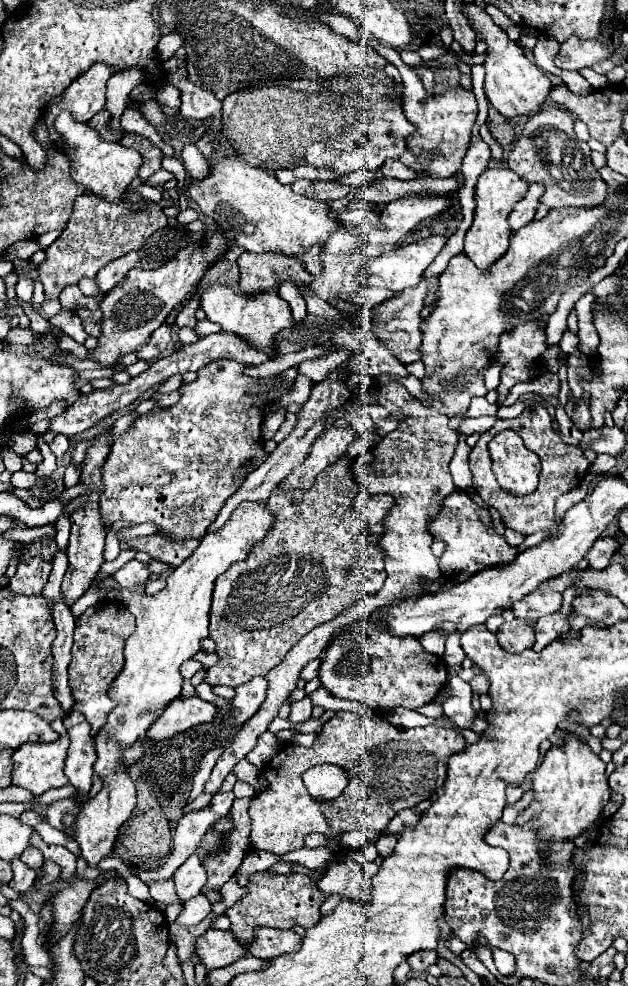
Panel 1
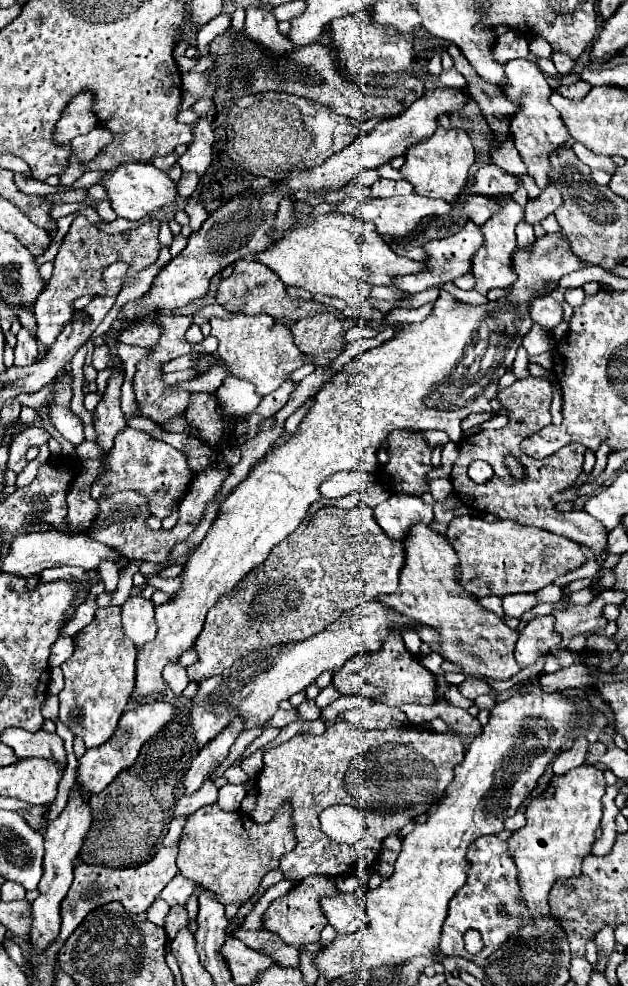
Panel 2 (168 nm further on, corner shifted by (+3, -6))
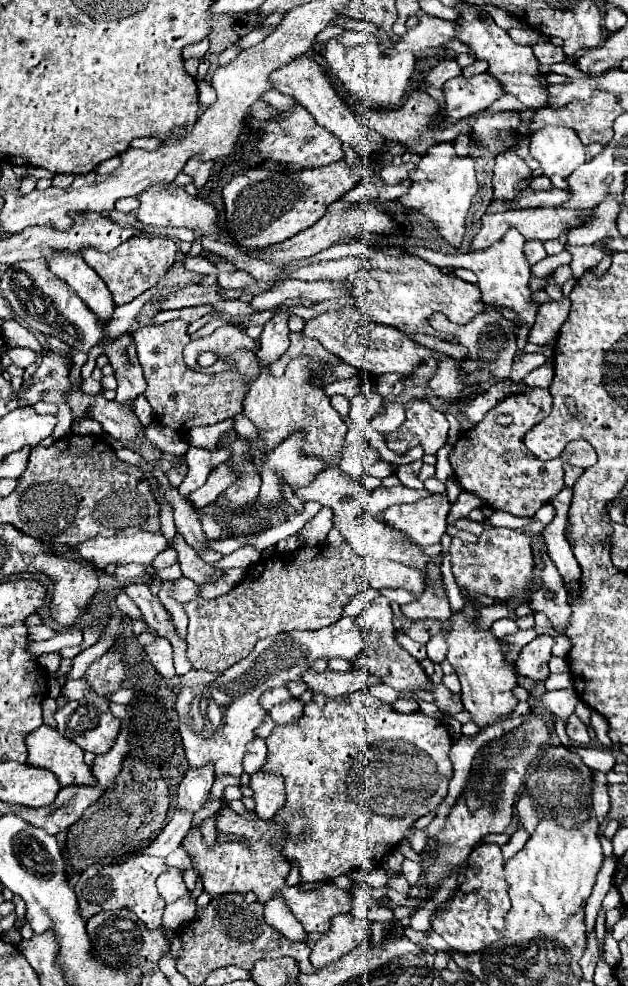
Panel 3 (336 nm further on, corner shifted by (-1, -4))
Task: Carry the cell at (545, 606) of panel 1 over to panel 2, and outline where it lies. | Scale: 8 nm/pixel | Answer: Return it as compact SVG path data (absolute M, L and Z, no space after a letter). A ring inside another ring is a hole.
M552 614L534 616L520 630L520 638L514 648L514 658L520 666L532 664L542 652L548 652L552 646L560 644L560 638L554 634L554 618Z

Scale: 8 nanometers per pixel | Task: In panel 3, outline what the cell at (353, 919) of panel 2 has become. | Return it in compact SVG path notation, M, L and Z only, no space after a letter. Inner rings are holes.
M350 912L336 916L330 922L330 930L312 946L310 962L314 964L314 968L324 968L332 960L348 954L350 950L366 942L370 934L372 932L368 920L360 920Z

